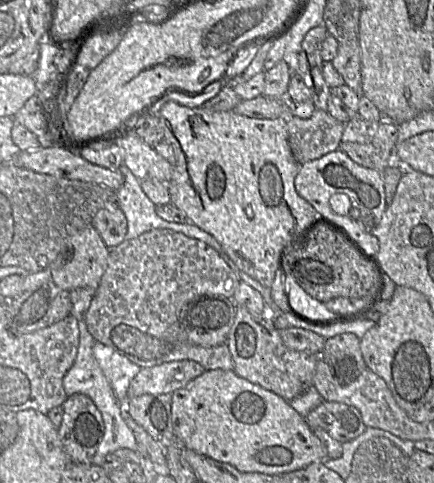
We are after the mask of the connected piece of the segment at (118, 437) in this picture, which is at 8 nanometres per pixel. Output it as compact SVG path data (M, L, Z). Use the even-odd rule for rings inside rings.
M84 318L78 320L78 328L79 346L76 359L66 372L62 385L67 396L75 393L84 394L100 411L104 422L104 435L91 463L103 466L105 457L116 450L129 449L138 453L134 434L122 418L122 407L128 399L129 385L141 368L112 348L95 341L87 329Z

